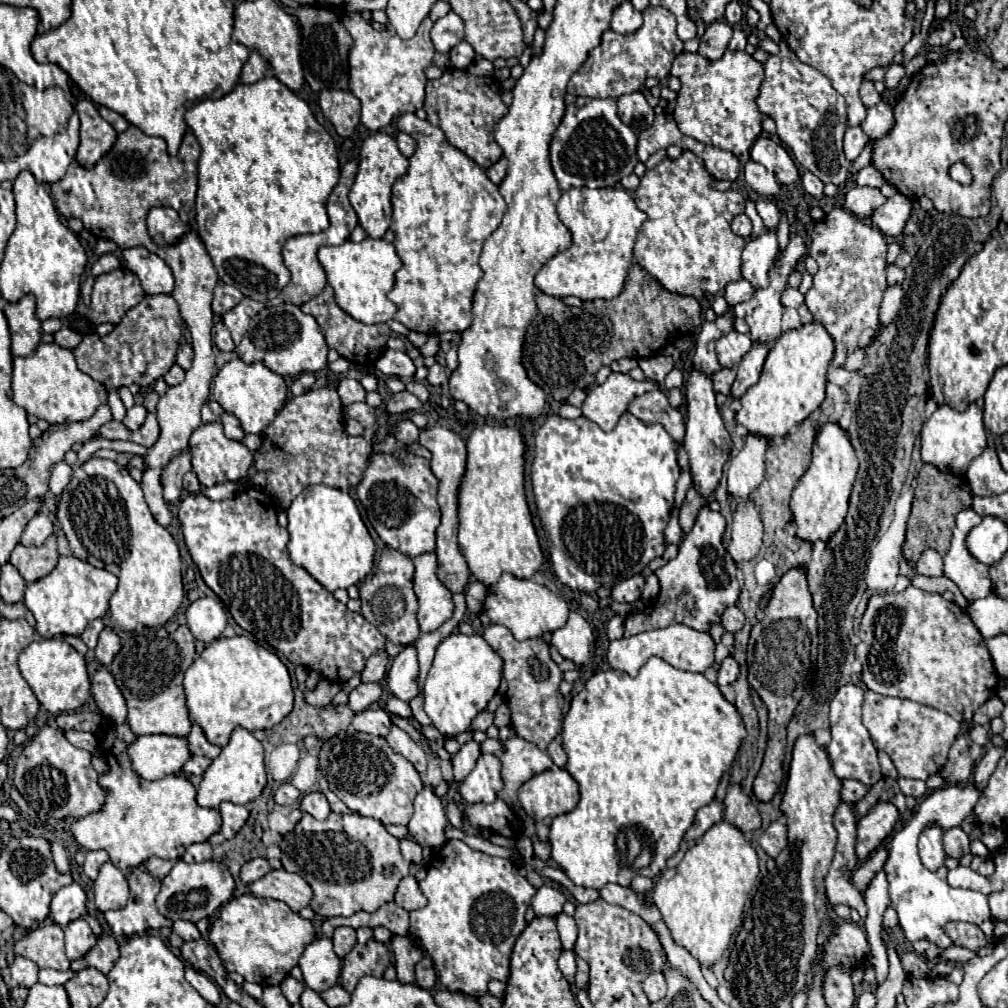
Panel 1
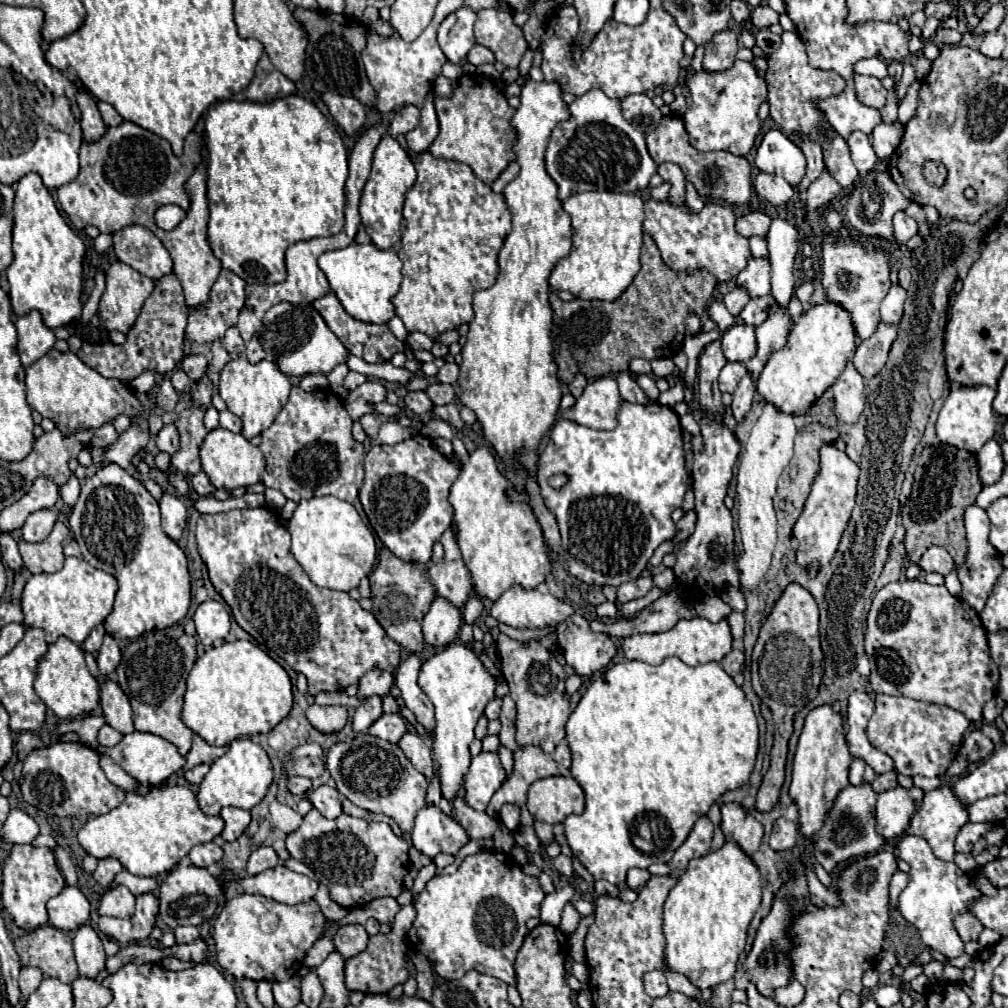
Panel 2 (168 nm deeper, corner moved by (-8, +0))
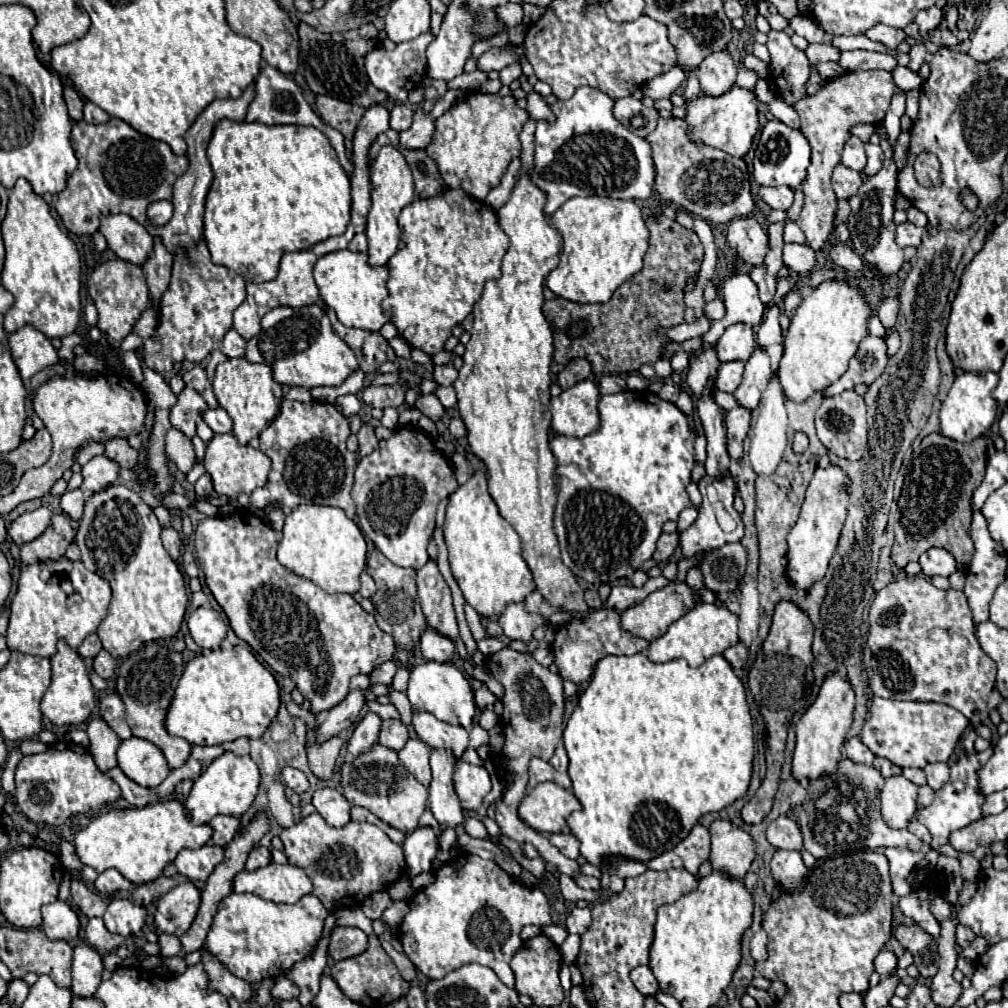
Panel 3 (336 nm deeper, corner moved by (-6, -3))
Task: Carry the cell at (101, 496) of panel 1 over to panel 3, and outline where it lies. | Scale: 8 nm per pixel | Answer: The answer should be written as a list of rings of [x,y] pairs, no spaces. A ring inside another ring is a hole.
[[[108,486],[94,492],[84,504],[76,544],[82,552],[82,564],[108,580],[112,588],[108,616],[98,626],[98,636],[104,650],[114,658],[128,656],[144,642],[176,636],[184,620],[187,586],[178,564],[160,542],[160,530],[162,526],[152,508],[128,486]]]

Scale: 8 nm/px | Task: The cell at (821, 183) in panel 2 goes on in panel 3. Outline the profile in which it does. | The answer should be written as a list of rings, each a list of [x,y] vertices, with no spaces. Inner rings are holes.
[[[866,70],[866,72],[846,72],[844,76],[830,80],[816,96],[806,96],[798,100],[794,110],[800,116],[804,136],[812,146],[812,164],[808,166],[808,176],[802,182],[804,206],[798,218],[798,226],[804,230],[810,248],[820,250],[830,232],[834,228],[834,212],[836,212],[836,194],[832,190],[832,170],[840,162],[842,146],[850,138],[850,126],[858,122],[876,124],[884,120],[884,114],[890,106],[892,94],[898,88],[892,82],[892,74],[886,70]]]

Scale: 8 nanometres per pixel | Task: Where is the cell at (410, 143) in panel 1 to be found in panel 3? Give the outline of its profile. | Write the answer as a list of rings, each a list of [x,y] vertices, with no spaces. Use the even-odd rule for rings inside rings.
[[[424,86],[424,104],[414,112],[414,122],[408,130],[400,132],[400,144],[404,148],[426,148],[432,142],[434,136],[434,120],[430,118],[430,112],[436,104],[436,88],[434,86]]]

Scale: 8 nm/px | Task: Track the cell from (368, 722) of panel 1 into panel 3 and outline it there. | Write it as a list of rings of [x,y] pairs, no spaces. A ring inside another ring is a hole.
[[[384,720],[378,742],[392,750],[400,750],[408,740],[408,730],[400,720]]]

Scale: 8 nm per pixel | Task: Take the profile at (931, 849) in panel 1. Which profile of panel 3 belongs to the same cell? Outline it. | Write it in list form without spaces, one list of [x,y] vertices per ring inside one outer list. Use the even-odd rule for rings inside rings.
[[[992,748],[984,750],[984,752],[976,752],[976,754],[964,754],[958,758],[956,764],[952,764],[950,768],[950,780],[948,784],[944,784],[940,790],[936,790],[936,798],[930,806],[922,808],[916,812],[916,818],[918,822],[922,822],[930,834],[932,834],[932,850],[940,850],[942,844],[948,842],[948,836],[950,832],[954,830],[960,830],[964,826],[968,826],[970,822],[976,822],[982,818],[982,812],[980,812],[980,806],[982,806],[982,796],[978,796],[976,788],[978,788],[978,768],[982,768],[982,764],[986,764],[986,760],[990,758],[990,752]]]

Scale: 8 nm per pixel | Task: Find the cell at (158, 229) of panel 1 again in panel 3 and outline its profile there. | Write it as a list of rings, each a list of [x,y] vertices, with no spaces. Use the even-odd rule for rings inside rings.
[[[160,200],[160,202],[154,202],[150,204],[148,208],[148,216],[150,216],[150,222],[156,224],[156,226],[162,226],[166,224],[170,218],[172,218],[172,202],[166,202],[166,200]]]

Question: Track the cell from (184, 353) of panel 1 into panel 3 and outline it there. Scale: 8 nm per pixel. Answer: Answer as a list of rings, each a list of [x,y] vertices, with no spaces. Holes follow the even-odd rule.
[[[194,366],[194,368],[190,368],[190,370],[186,370],[184,374],[182,374],[182,378],[184,378],[184,382],[186,382],[186,386],[188,388],[194,388],[196,392],[202,392],[204,390],[204,386],[206,386],[206,370],[202,368],[202,366]]]

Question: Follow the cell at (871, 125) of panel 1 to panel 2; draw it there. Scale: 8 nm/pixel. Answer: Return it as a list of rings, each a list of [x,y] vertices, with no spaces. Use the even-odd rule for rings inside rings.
[[[880,123],[872,133],[872,147],[878,155],[878,161],[888,165],[890,155],[896,151],[902,139],[902,125],[900,123]]]

